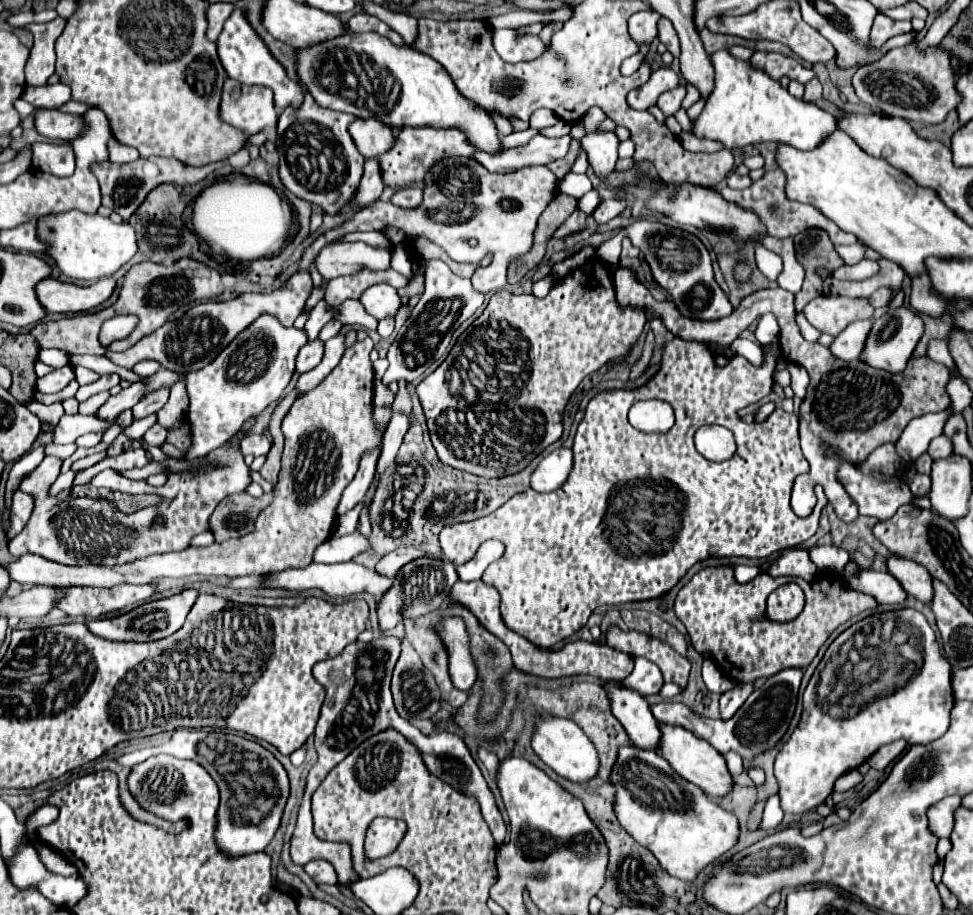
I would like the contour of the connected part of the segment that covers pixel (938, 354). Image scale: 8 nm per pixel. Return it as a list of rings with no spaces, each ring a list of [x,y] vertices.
[[[934,338],[928,342],[928,350],[926,354],[936,360],[936,362],[942,362],[950,368],[950,372],[954,370],[954,360],[950,356],[950,350],[948,350],[948,340],[942,340],[942,338]]]

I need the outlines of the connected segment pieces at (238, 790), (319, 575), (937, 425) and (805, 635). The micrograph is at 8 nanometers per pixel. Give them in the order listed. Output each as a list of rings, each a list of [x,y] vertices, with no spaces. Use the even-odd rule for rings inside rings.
[[[180,728],[166,744],[152,748],[150,754],[170,754],[174,758],[194,760],[214,778],[220,788],[220,808],[216,814],[214,840],[226,858],[256,854],[270,844],[278,830],[290,788],[286,770],[266,748],[234,734]]]
[[[312,562],[310,566],[304,568],[288,568],[282,572],[266,574],[262,588],[280,588],[280,590],[290,590],[290,592],[306,592],[306,590],[322,590],[328,596],[338,596],[338,598],[348,598],[360,592],[368,592],[376,598],[382,598],[388,588],[392,586],[394,578],[386,578],[378,574],[374,568],[366,568],[356,562],[342,562],[342,564],[316,564]]]
[[[938,412],[934,416],[912,418],[900,440],[896,442],[896,450],[904,462],[914,462],[928,450],[932,438],[940,436],[948,422],[948,412]]]
[[[730,566],[704,568],[678,592],[674,610],[676,616],[684,622],[688,636],[694,648],[704,654],[712,652],[714,660],[722,666],[724,674],[736,682],[754,682],[762,676],[772,676],[784,668],[806,668],[818,648],[826,642],[826,638],[852,616],[876,608],[878,602],[868,598],[868,594],[856,594],[844,590],[840,580],[830,572],[824,574],[822,582],[804,582],[802,578],[772,578],[768,574],[760,574],[754,582],[738,584],[734,580]],[[796,582],[806,594],[806,606],[798,618],[790,622],[770,622],[764,620],[766,598],[774,592],[774,588]]]

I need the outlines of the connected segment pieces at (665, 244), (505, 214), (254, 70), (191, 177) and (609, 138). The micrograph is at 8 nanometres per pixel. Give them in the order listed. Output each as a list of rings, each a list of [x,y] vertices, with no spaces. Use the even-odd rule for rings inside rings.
[[[640,218],[640,220],[632,222],[630,226],[622,228],[620,234],[630,238],[632,246],[636,246],[644,254],[644,260],[648,262],[648,266],[652,270],[654,282],[672,296],[672,302],[676,304],[678,312],[684,318],[720,320],[720,318],[732,314],[728,296],[722,292],[722,288],[714,280],[710,252],[700,242],[700,238],[696,238],[694,234],[690,234],[686,230],[672,228],[662,222],[652,222],[646,218]]]
[[[450,158],[448,162],[440,162],[440,166],[434,166],[426,176],[424,202],[420,208],[400,210],[398,206],[392,206],[392,202],[376,200],[372,206],[360,210],[350,222],[318,236],[304,252],[300,260],[300,268],[310,266],[310,260],[314,258],[316,250],[324,248],[326,244],[334,242],[336,238],[348,232],[382,230],[384,226],[392,224],[406,232],[408,244],[412,244],[412,240],[416,240],[418,236],[426,236],[428,240],[444,248],[444,252],[456,262],[478,264],[486,256],[486,252],[492,252],[494,254],[492,264],[478,266],[472,276],[472,284],[482,294],[496,292],[506,286],[508,262],[516,256],[526,254],[532,248],[532,234],[536,230],[536,222],[556,194],[558,194],[556,176],[546,166],[522,168],[502,176],[500,180],[492,180],[492,174],[478,162],[470,158]],[[462,198],[476,206],[476,214],[466,222],[462,222]],[[470,238],[474,238],[478,244],[470,246],[468,244]]]
[[[234,10],[232,16],[224,22],[224,28],[216,40],[216,48],[218,48],[218,58],[228,74],[228,78],[240,82],[240,84],[262,84],[272,88],[274,92],[274,102],[278,106],[278,110],[284,108],[300,108],[300,104],[304,102],[304,90],[298,82],[288,80],[284,68],[274,60],[274,56],[270,54],[270,50],[266,48],[266,44],[260,40],[260,36],[252,30],[252,26],[246,22],[246,18],[240,14],[240,10]]]
[[[156,156],[138,158],[136,162],[130,162],[130,164],[114,164],[114,162],[106,160],[106,162],[100,162],[100,166],[96,166],[96,178],[98,178],[100,188],[102,188],[102,204],[112,208],[124,220],[128,220],[140,208],[140,204],[146,200],[146,196],[154,188],[158,188],[160,184],[174,184],[174,186],[196,184],[222,166],[224,166],[222,162],[216,162],[212,166],[188,168],[182,162],[176,162],[174,158],[156,158]]]
[[[590,110],[580,124],[588,130],[588,134],[582,138],[582,146],[594,174],[602,180],[614,172],[614,164],[618,160],[618,138],[614,132],[596,132],[600,122],[600,110]]]

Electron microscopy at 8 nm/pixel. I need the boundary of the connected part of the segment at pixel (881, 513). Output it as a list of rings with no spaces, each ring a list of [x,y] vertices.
[[[842,464],[838,478],[842,484],[848,484],[848,494],[858,504],[858,512],[876,520],[888,520],[902,504],[910,504],[914,498],[914,494],[902,480],[872,478],[870,474],[860,474],[860,470],[856,470],[854,466]]]

